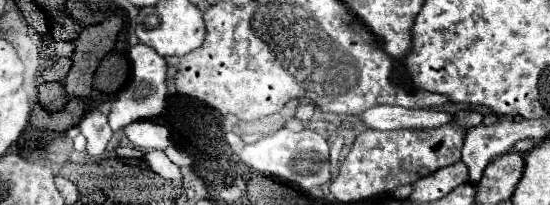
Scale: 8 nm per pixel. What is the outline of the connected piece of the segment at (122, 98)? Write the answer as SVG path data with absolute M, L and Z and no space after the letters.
M136 44L134 48L130 48L130 58L132 58L132 66L134 66L134 82L126 92L120 92L118 98L112 104L112 110L108 114L108 122L110 128L116 132L124 126L128 126L130 122L136 120L148 120L154 116L160 116L166 112L166 60L150 46L146 44Z

